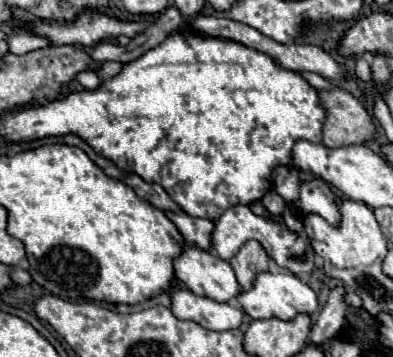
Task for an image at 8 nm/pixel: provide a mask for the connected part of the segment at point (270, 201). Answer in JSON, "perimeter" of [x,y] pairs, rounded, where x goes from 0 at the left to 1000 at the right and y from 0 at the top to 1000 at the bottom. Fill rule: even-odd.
{"perimeter":[[[700,532],[679,538],[664,563],[682,594],[695,605],[715,602],[730,574],[723,557]]]}

